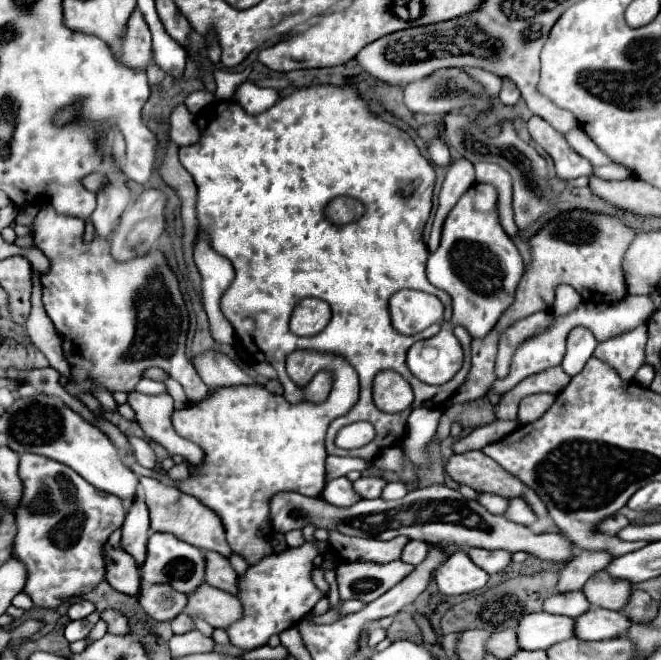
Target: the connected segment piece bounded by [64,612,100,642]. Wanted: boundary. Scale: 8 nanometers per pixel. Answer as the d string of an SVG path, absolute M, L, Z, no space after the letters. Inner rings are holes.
M92 612L92 616L86 616L84 620L74 620L74 622L70 622L70 624L66 626L66 630L64 630L66 640L68 640L68 642L84 640L84 638L90 634L90 630L94 628L94 624L96 624L98 620L100 620L100 616L98 616L96 612Z

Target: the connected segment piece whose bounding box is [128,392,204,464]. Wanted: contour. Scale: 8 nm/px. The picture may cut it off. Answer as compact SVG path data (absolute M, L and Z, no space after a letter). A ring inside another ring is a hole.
M130 392L128 404L132 406L136 414L136 422L140 424L148 440L156 440L160 446L168 450L168 454L180 454L192 464L202 462L204 458L202 450L194 442L178 436L172 426L174 400L170 394L146 396L140 392Z

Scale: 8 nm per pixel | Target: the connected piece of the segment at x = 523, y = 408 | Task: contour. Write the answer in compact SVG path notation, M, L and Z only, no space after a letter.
M532 394L522 398L518 408L518 420L520 424L529 424L542 417L542 414L552 406L554 402L554 394Z

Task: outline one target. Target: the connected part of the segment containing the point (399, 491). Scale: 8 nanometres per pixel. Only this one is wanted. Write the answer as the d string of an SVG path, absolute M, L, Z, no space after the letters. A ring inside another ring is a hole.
M390 482L390 484L384 486L380 498L382 498L382 500L396 500L396 498L402 498L406 492L408 492L408 490L406 490L406 486L404 486L402 482Z

